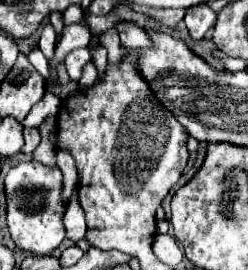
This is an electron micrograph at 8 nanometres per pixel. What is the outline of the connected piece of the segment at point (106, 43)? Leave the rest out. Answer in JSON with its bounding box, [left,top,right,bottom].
[101,31,123,65]

